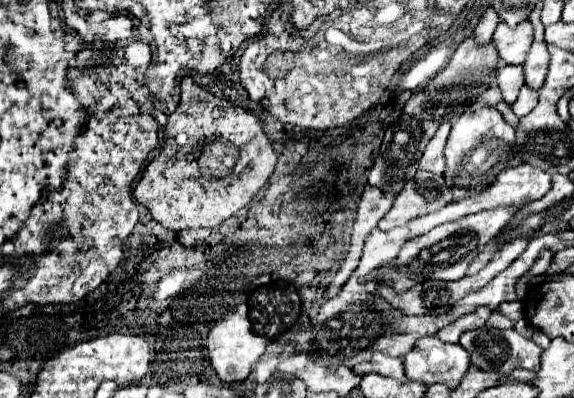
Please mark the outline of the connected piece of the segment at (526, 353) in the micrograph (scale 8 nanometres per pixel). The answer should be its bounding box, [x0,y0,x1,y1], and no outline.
[460,328,542,372]

